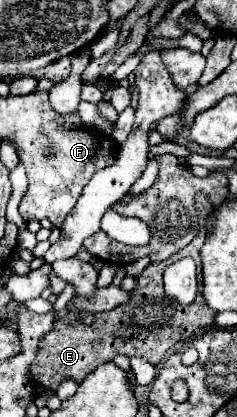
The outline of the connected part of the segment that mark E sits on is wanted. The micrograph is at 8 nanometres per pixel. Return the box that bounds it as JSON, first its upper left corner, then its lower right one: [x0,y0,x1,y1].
[30,194,216,390]

